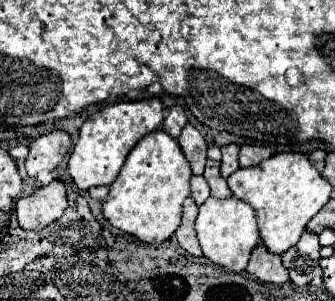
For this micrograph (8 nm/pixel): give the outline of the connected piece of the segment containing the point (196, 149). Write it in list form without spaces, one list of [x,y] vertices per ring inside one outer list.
[[[187,124],[179,138],[177,138],[183,154],[187,156],[193,174],[203,174],[205,168],[205,160],[207,160],[207,144],[203,140],[203,136],[199,134],[199,130],[193,124]]]

